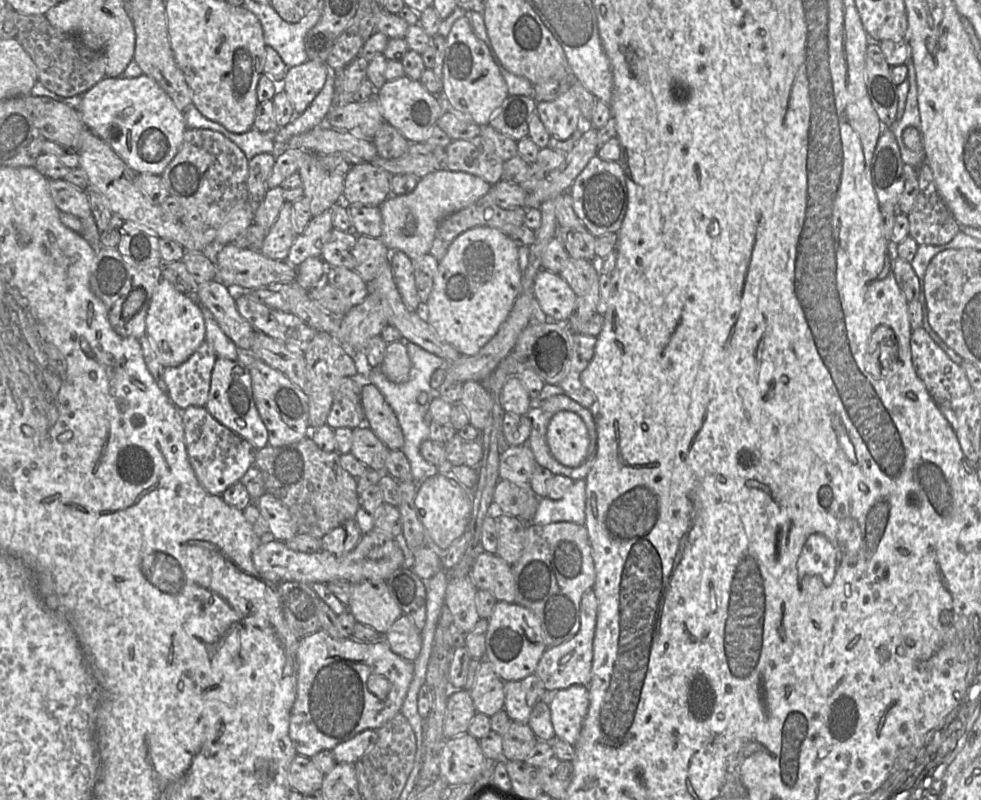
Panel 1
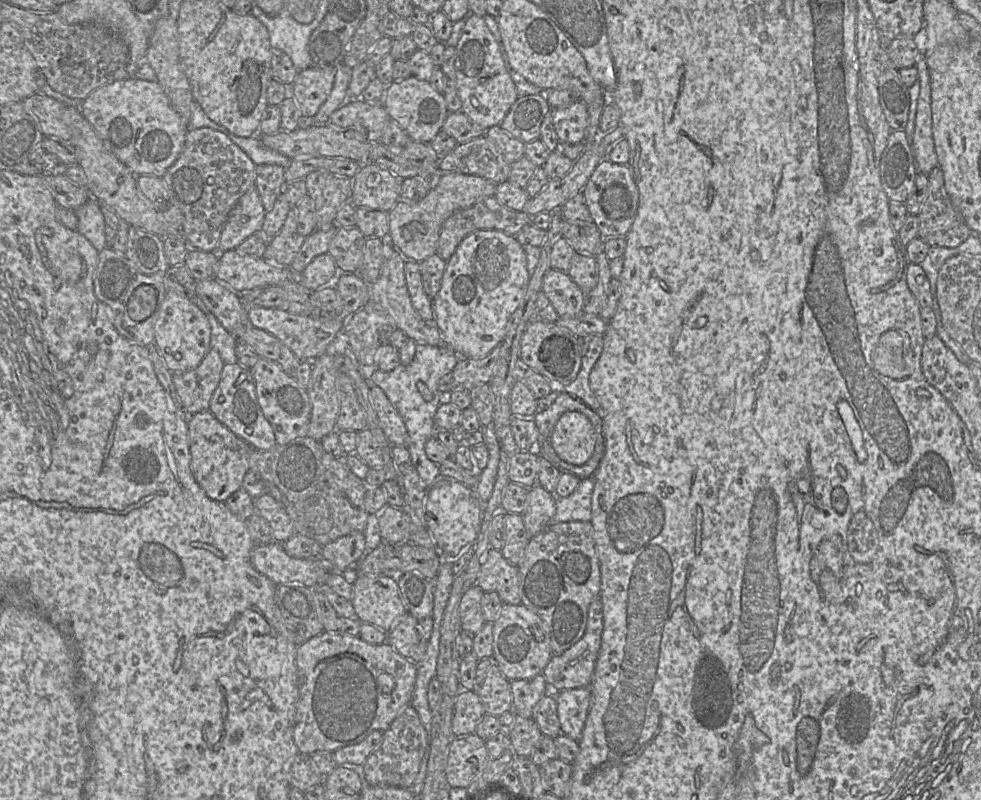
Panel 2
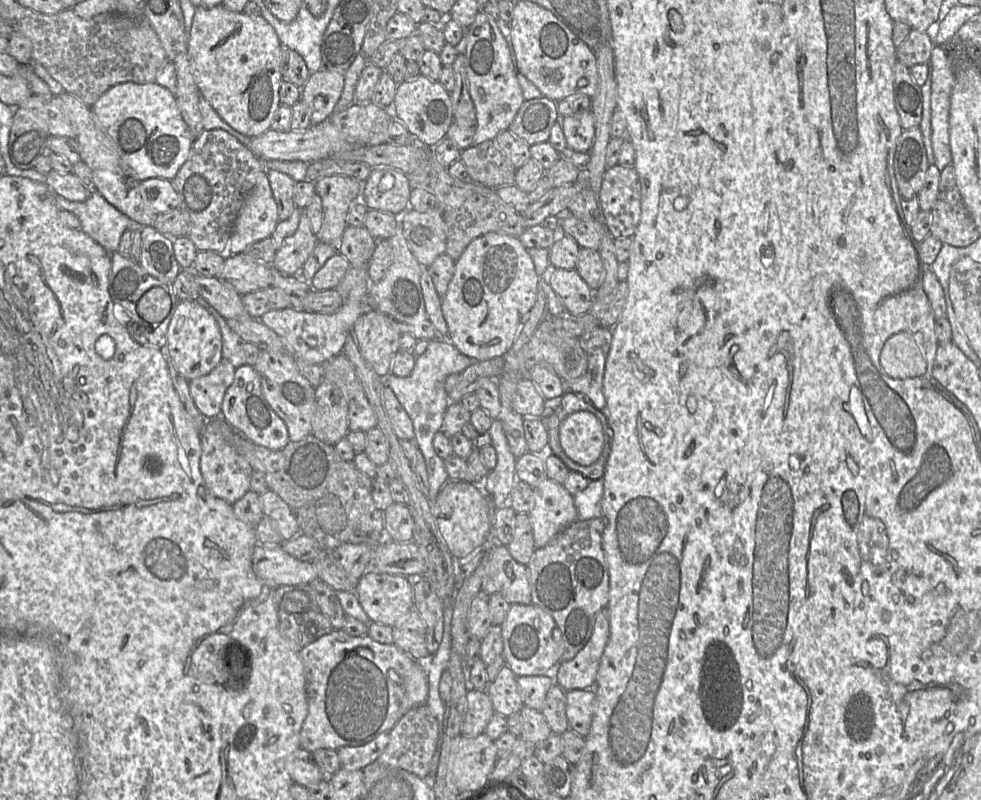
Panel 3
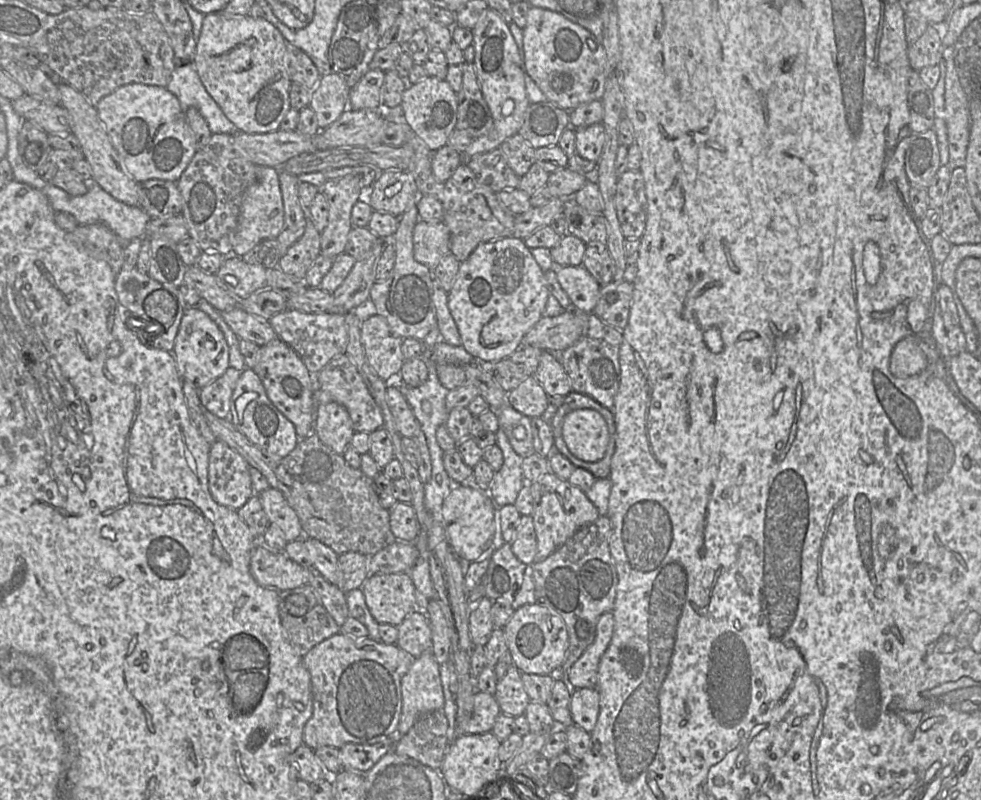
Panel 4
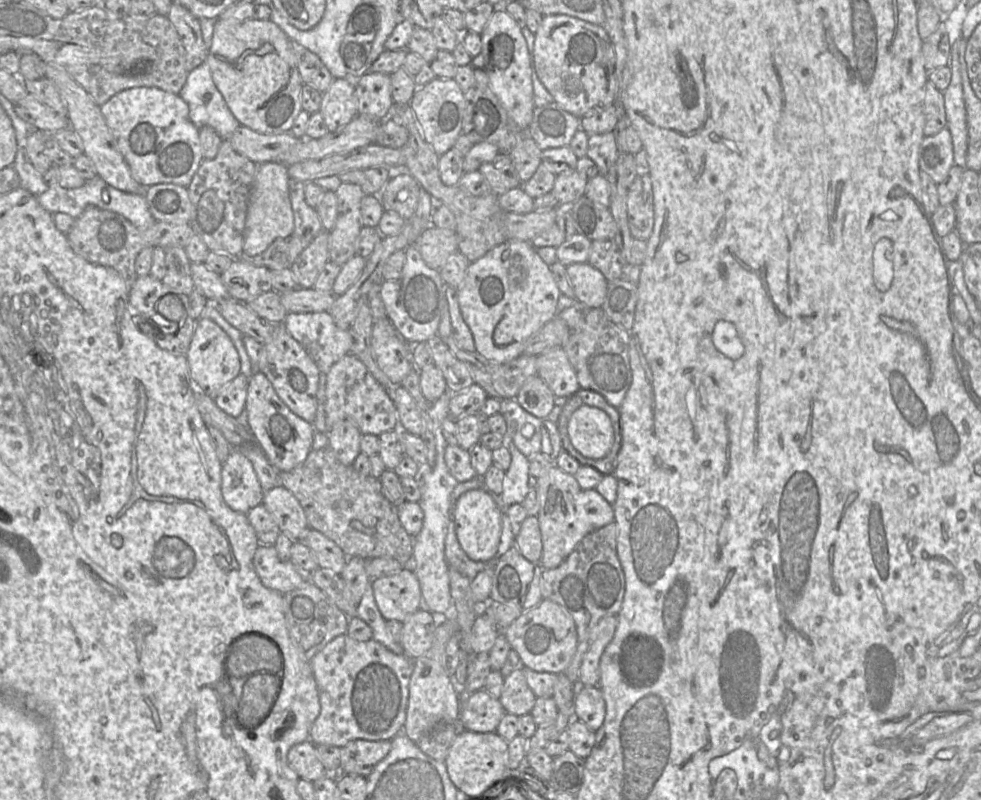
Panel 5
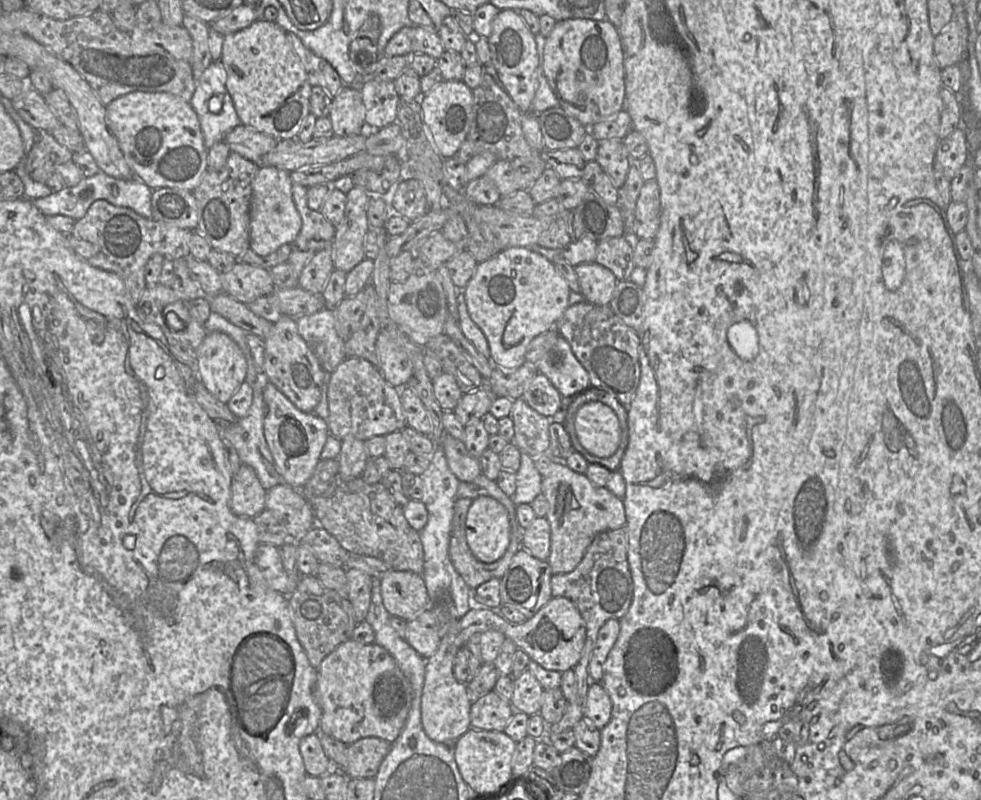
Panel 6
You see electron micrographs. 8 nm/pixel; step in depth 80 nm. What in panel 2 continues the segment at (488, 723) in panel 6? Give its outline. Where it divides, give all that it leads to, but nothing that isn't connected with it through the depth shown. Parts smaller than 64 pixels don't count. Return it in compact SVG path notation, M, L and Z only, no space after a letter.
M461 691L455 697L452 731L455 737L475 733L481 718L486 714L476 691Z

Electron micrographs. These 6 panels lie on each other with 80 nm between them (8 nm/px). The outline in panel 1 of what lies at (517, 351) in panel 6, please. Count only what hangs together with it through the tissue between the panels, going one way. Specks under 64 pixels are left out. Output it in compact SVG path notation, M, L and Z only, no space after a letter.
M490 227L469 229L454 239L446 255L438 264L433 288L422 312L425 320L438 337L454 347L461 356L474 356L495 336L509 316L522 290L522 272L519 267L518 248L510 237Z

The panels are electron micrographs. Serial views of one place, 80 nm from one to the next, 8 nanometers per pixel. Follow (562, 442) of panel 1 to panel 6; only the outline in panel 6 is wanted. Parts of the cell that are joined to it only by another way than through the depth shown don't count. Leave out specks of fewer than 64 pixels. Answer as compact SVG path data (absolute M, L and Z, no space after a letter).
M590 402L575 417L575 431L581 445L593 456L609 458L621 441L621 427L616 413L609 406Z

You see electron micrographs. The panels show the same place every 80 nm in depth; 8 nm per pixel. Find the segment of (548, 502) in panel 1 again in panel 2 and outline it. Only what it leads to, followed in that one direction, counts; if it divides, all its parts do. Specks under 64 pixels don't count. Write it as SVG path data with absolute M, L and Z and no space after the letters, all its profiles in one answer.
M587 478L580 481L572 494L557 498L556 512L551 523L591 521L593 489L593 478Z

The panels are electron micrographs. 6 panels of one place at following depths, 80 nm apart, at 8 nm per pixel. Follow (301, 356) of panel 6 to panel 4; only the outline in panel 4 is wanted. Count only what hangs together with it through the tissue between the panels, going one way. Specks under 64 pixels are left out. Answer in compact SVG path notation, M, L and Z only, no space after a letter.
M281 339L261 346L254 371L274 406L294 425L299 440L313 433L314 377L297 353Z

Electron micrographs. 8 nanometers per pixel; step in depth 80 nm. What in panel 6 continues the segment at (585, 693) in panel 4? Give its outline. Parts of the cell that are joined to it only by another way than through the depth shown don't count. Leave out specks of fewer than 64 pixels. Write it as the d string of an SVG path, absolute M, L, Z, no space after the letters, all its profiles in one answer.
M592 682L589 686L583 707L583 715L584 719L587 719L599 730L610 721L612 701L601 682Z

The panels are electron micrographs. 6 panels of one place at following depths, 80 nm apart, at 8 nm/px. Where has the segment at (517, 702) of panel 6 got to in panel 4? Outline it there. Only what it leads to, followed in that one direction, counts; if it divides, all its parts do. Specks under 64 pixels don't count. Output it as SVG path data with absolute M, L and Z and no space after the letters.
M516 666L510 667L505 676L498 680L493 696L501 713L512 717L524 715L527 706L532 702L525 690L522 673Z

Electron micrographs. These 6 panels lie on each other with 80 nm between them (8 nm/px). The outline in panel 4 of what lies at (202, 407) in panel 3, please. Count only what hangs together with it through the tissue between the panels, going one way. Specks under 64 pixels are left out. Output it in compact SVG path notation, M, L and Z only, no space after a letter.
M230 366L222 376L199 389L201 405L218 418L229 418L230 400L241 372Z

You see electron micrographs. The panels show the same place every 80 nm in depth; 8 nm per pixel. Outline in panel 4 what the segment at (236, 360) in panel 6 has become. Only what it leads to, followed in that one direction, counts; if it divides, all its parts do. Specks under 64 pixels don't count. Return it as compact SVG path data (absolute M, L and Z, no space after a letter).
M189 307L185 309L175 338L172 354L176 360L178 372L182 380L188 380L193 383L197 389L201 389L209 385L222 376L230 367L229 347L225 340L224 334L217 324L206 313L197 307Z

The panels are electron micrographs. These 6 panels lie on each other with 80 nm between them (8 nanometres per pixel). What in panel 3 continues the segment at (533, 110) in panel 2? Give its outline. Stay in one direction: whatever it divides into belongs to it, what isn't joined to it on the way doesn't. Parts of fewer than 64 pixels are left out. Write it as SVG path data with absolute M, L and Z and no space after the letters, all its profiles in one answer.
M546 97L525 100L508 131L532 146L548 142L551 129L559 120L557 103Z

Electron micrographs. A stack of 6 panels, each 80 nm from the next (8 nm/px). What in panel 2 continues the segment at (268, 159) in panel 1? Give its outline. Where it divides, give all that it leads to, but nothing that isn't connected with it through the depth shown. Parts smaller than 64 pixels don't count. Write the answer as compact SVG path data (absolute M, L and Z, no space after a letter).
M262 164L256 167L255 188L266 212L273 208L278 196L284 192L284 171L285 168L276 164Z

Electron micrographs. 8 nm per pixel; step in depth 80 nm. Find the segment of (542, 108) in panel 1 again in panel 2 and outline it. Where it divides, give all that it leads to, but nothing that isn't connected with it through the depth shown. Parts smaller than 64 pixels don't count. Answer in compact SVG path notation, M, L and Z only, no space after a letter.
M575 102L561 109L552 109L550 117L560 142L577 144L585 141L588 112L583 102Z

